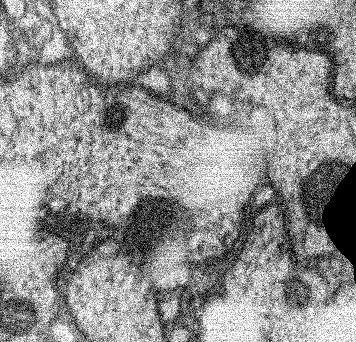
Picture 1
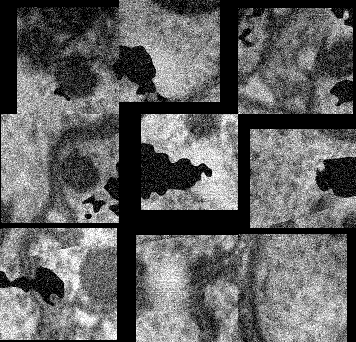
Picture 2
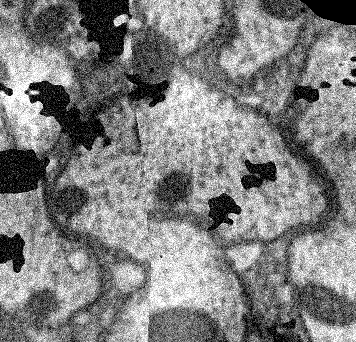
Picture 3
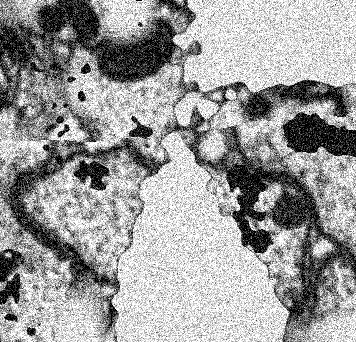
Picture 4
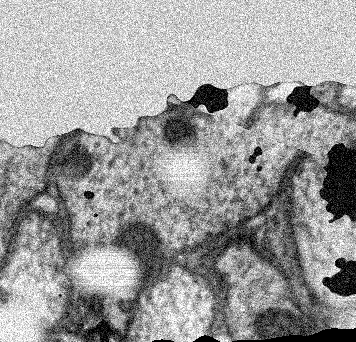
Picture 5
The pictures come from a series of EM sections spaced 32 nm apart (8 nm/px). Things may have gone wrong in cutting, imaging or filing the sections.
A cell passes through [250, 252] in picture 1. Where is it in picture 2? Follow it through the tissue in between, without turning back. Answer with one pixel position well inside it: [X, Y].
[0, 320]

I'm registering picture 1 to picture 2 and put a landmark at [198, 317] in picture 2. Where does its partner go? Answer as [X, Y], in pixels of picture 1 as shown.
[70, 272]

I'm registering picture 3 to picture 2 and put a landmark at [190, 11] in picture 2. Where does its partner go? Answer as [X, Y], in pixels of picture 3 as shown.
[181, 312]

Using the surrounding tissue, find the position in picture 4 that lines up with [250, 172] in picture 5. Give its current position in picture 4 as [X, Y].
[113, 233]

